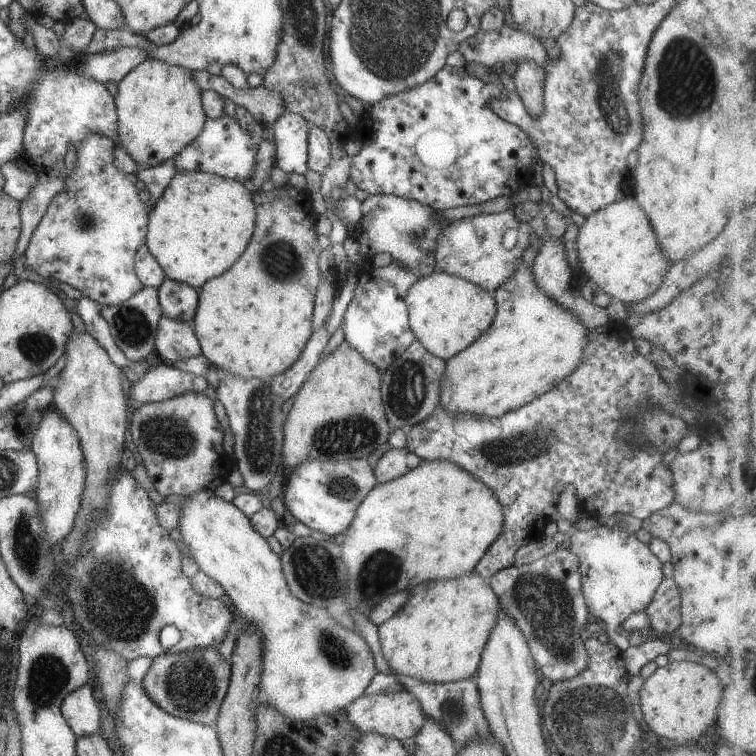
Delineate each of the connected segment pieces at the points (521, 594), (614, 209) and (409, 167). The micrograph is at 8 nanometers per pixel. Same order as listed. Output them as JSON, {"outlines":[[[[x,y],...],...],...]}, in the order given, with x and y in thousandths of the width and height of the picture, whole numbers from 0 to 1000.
{"outlines":[[[[751,725],[726,731],[697,747],[673,747],[672,750],[660,754],[660,757],[656,757],[647,765],[646,774],[649,776],[649,780],[659,788],[661,804],[675,819],[677,817],[677,821],[683,827],[692,831],[693,836],[696,837],[696,851],[700,856],[706,876],[716,885],[716,889],[731,903],[759,896],[761,892],[763,892],[767,886],[771,886],[776,878],[776,864],[771,857],[772,849],[766,845],[766,836],[769,836],[769,833],[771,833],[771,831],[775,828],[774,816],[778,811],[775,808],[771,787],[769,786],[767,769],[769,759],[766,757],[765,738]]],[[[820,261],[808,270],[788,278],[784,283],[772,287],[761,312],[761,331],[763,331],[766,364],[772,364],[776,369],[783,370],[800,389],[821,397],[827,403],[841,401],[864,389],[872,381],[880,361],[889,351],[884,341],[878,340],[856,284],[847,276],[839,262]]],[[[587,86],[578,98],[566,103],[556,112],[532,119],[525,124],[505,130],[488,142],[488,146],[472,161],[472,169],[468,180],[474,181],[478,188],[476,201],[462,209],[463,226],[462,233],[467,243],[487,258],[492,257],[513,257],[524,261],[544,263],[554,270],[565,272],[573,280],[583,280],[591,275],[602,275],[603,272],[615,272],[622,270],[634,270],[657,259],[673,261],[683,247],[692,241],[692,233],[700,230],[700,218],[704,210],[710,210],[709,196],[705,193],[704,185],[685,167],[663,159],[646,140],[644,134],[649,131],[665,131],[668,119],[663,111],[639,110],[628,102],[618,99],[614,89],[593,89]]]]}

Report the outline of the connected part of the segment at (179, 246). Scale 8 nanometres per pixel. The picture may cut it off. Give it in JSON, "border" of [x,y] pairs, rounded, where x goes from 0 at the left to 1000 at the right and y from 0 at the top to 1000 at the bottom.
{"border":[[[253,226],[229,231],[198,275],[193,296],[192,324],[218,365],[262,384],[272,370],[295,362],[313,344],[331,316],[337,288],[333,258],[315,238],[282,229]]]}

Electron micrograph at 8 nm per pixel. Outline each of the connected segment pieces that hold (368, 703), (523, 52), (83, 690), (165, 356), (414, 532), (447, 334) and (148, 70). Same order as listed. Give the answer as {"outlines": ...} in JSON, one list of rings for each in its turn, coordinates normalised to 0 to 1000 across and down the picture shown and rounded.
{"outlines":[[[[536,910],[516,917],[475,919],[456,934],[452,942],[458,944],[459,954],[476,971],[496,970],[525,978],[526,980],[548,975],[561,954],[561,943],[554,927],[545,918],[541,918]]],[[[673,28],[663,33],[657,40],[647,42],[631,41],[626,48],[611,53],[604,66],[618,83],[639,85],[647,91],[657,82],[684,85],[690,79],[704,79],[708,81],[708,85],[718,89],[725,79],[721,63],[713,52],[697,45],[694,41],[687,40]]],[[[112,903],[94,914],[79,931],[82,948],[101,975],[123,971],[134,963],[131,938],[120,919],[119,906]]],[[[213,417],[204,447],[204,475],[228,481],[266,470],[254,425],[237,425]]],[[[593,608],[557,610],[520,635],[497,639],[472,668],[450,720],[459,749],[459,804],[487,819],[487,807],[513,786],[557,767],[622,758],[664,702],[665,687],[649,647]]],[[[578,357],[549,369],[534,398],[544,439],[565,466],[587,478],[620,458],[656,417],[652,389],[614,368]]],[[[193,77],[165,98],[155,114],[151,138],[156,190],[183,222],[213,217],[265,176],[272,153],[265,136],[266,119],[250,91]]]]}

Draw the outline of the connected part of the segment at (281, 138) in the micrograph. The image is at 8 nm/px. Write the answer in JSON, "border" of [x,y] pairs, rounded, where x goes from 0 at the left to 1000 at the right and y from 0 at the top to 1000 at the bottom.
{"border":[[[374,147],[360,163],[362,220],[378,229],[402,230],[406,212],[407,161],[393,149]]]}

